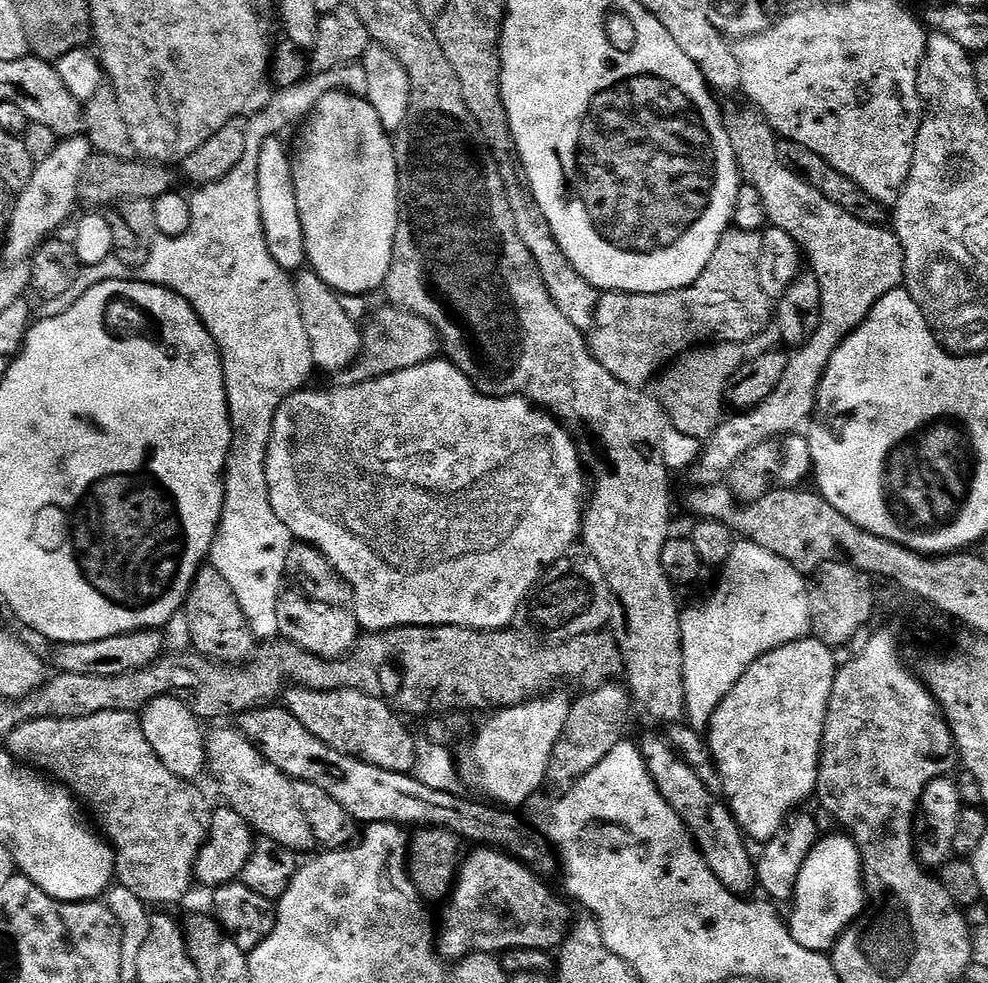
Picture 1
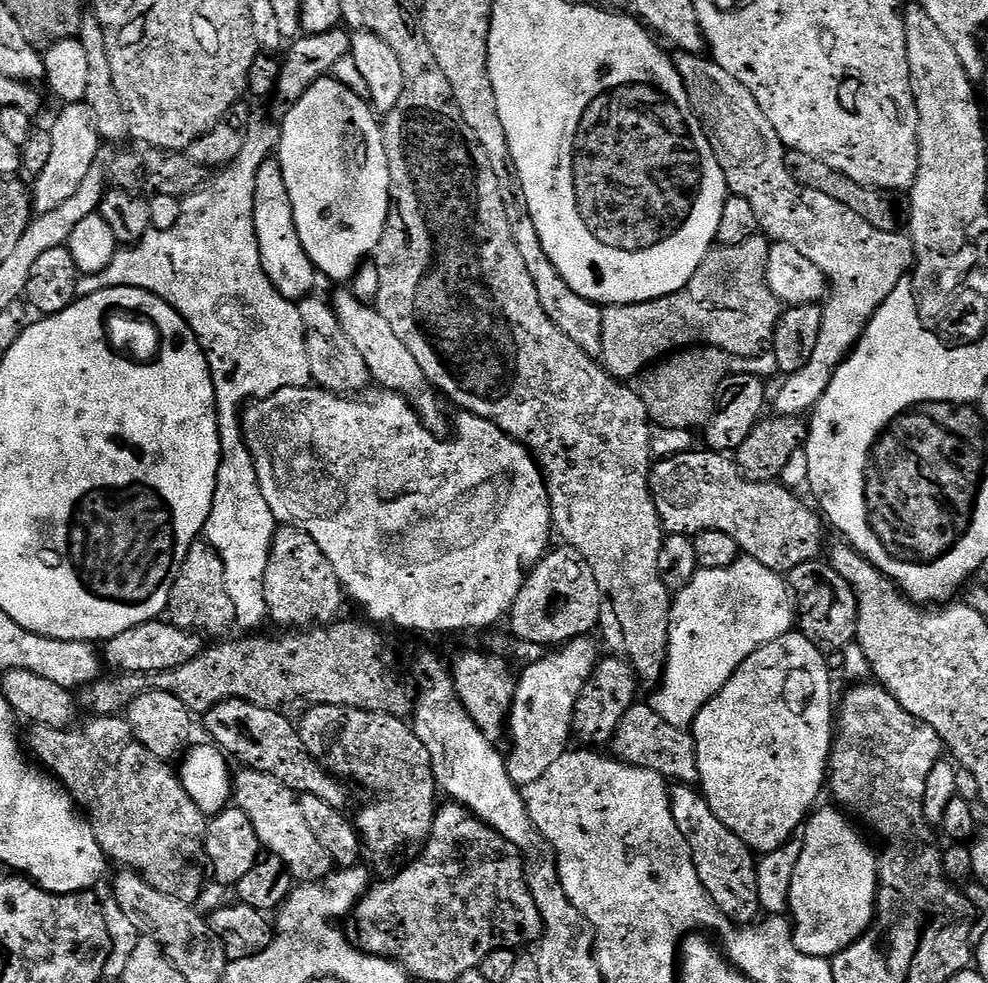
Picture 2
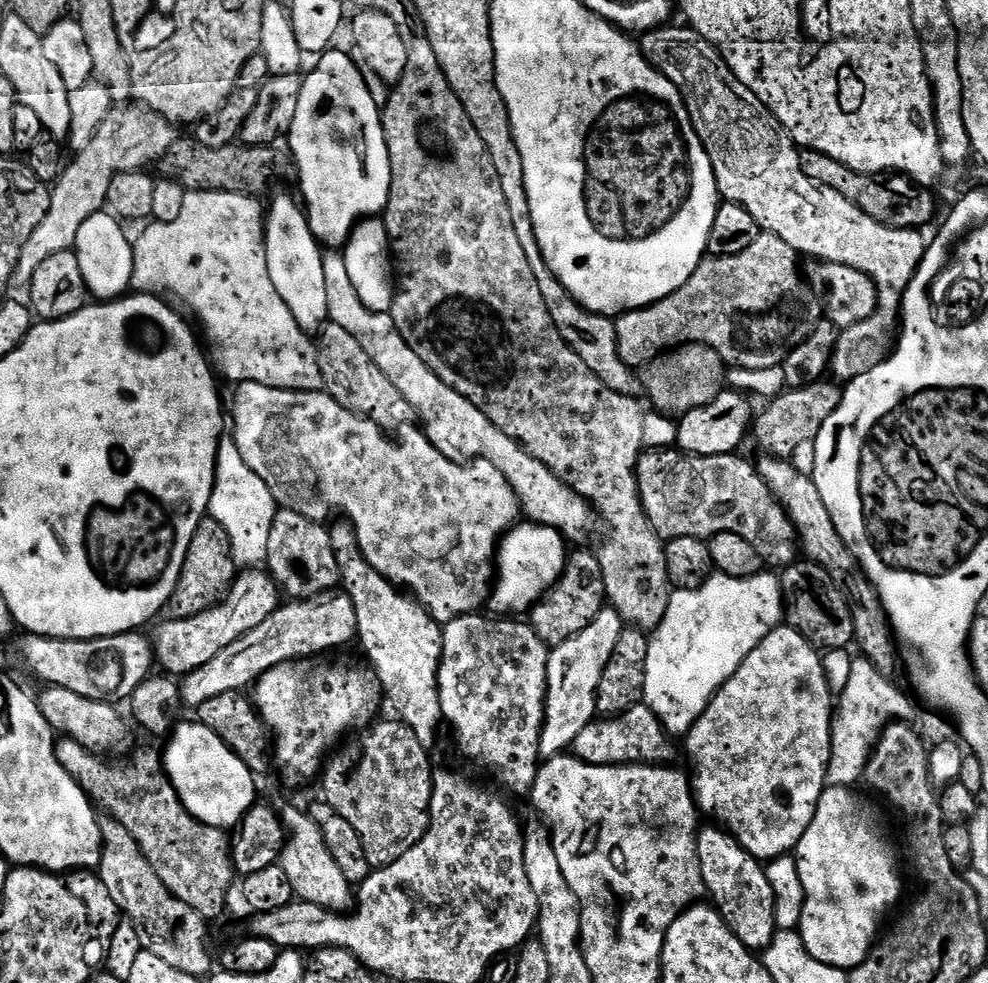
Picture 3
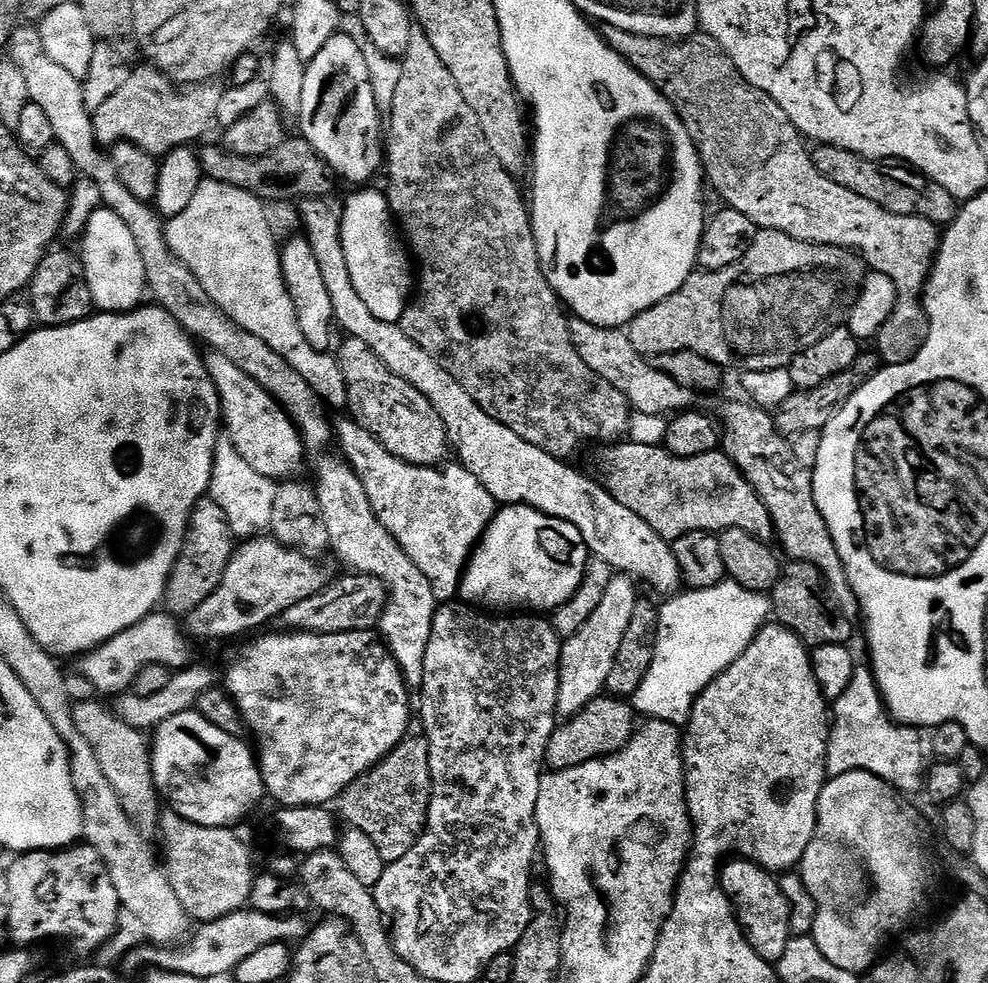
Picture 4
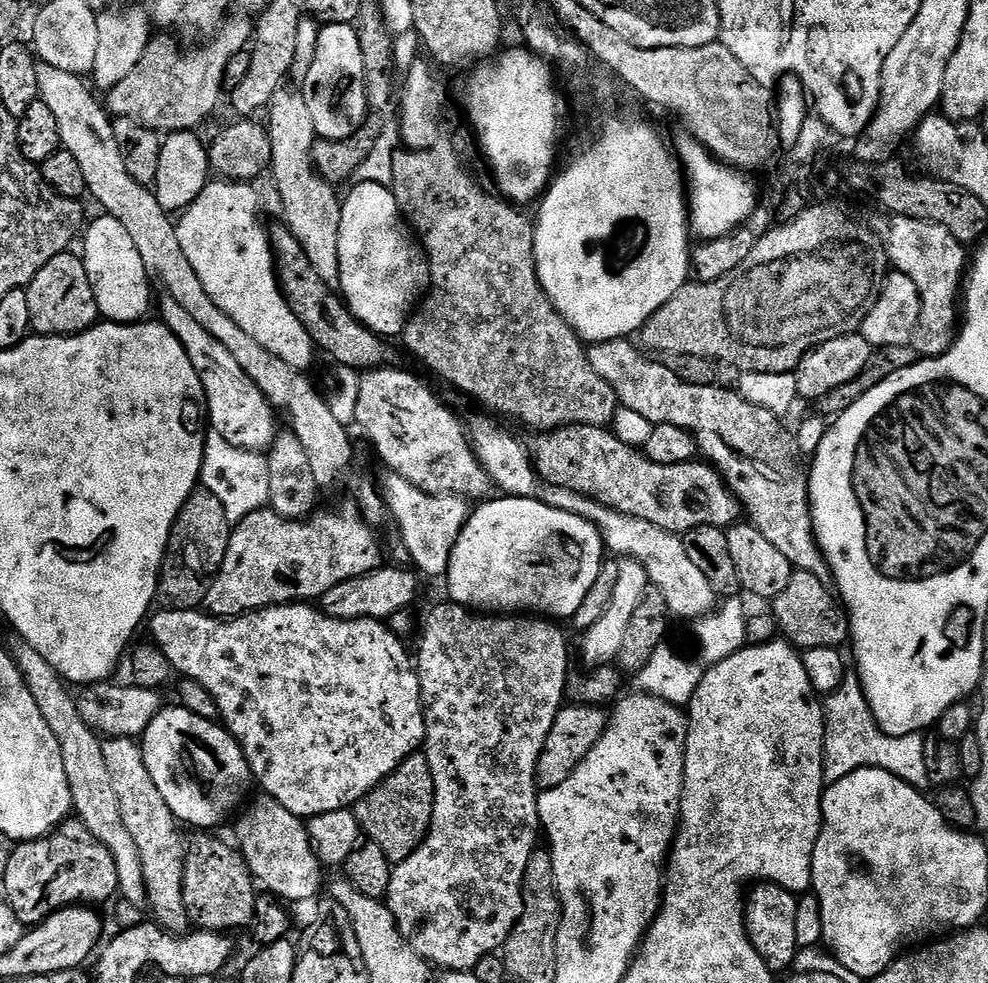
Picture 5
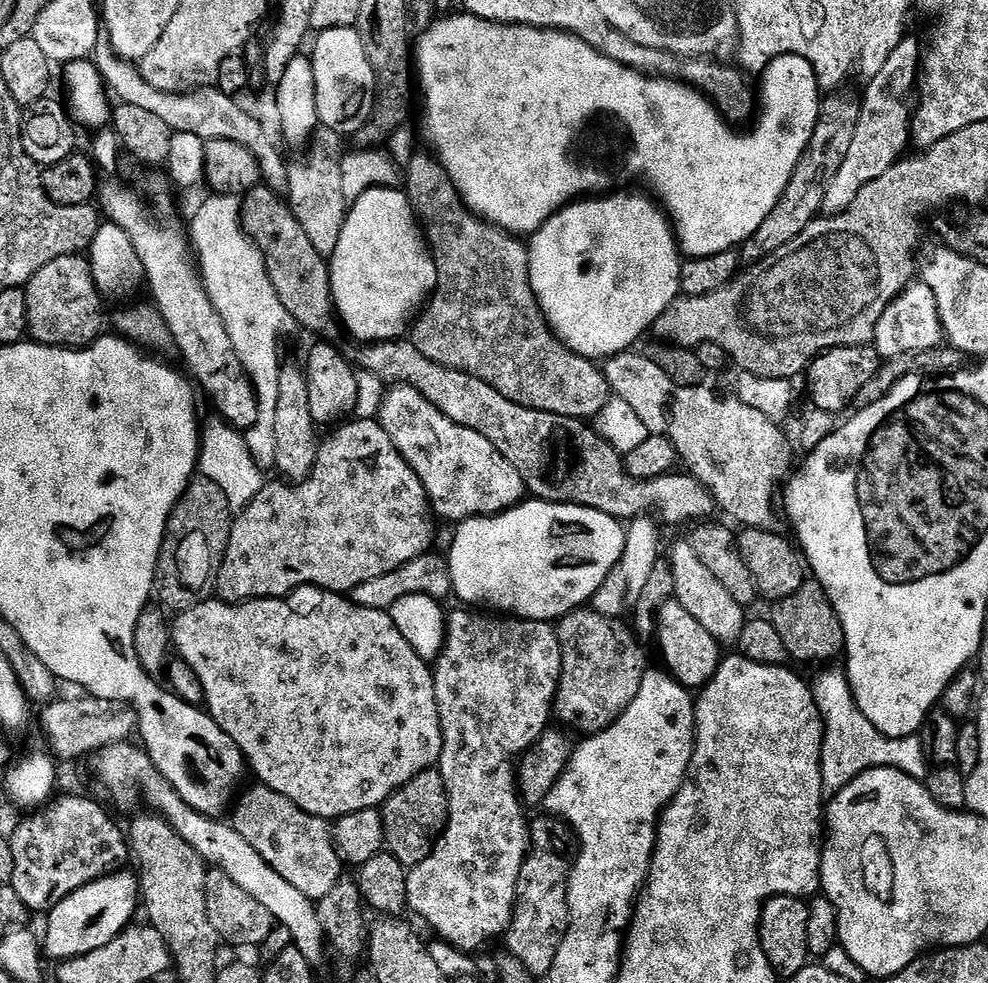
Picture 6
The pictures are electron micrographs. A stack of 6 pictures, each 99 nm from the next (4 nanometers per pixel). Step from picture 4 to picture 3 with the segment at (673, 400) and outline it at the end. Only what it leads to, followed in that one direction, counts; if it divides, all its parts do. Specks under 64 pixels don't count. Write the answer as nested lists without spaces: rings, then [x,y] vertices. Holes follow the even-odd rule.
[[[544,262],[540,268],[536,268],[534,278],[538,281],[538,290],[542,290],[542,302],[546,302],[546,310],[550,310],[550,318],[554,326],[562,334],[564,341],[572,347],[574,354],[606,382],[610,390],[614,390],[623,396],[644,396],[644,383],[640,380],[637,369],[631,368],[624,362],[618,352],[618,334],[616,333],[616,321],[611,316],[599,316],[597,312],[586,310],[575,298],[558,282],[558,278],[550,270],[550,266]]]

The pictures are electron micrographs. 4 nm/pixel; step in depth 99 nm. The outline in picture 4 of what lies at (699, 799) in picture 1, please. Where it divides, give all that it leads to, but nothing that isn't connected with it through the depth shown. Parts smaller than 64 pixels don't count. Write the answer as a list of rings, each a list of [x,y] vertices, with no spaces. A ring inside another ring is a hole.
[[[732,858],[720,869],[720,885],[732,903],[736,920],[754,954],[769,962],[782,959],[793,934],[788,921],[788,899],[780,888],[779,879],[752,860]]]

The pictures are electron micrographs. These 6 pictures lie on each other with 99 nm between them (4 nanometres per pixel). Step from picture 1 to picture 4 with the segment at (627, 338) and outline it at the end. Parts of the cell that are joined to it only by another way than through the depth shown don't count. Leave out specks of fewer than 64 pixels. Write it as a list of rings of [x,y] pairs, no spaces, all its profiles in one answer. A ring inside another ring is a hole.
[[[760,230],[742,262],[734,262],[734,266],[726,266],[726,270],[693,271],[670,298],[662,298],[662,302],[635,316],[626,331],[630,342],[634,342],[634,350],[649,358],[675,352],[697,352],[725,370],[737,368],[740,374],[787,368],[798,354],[810,350],[814,342],[822,342],[828,332],[847,321],[860,296],[865,275],[864,257],[853,249],[811,244],[790,238],[785,232]]]

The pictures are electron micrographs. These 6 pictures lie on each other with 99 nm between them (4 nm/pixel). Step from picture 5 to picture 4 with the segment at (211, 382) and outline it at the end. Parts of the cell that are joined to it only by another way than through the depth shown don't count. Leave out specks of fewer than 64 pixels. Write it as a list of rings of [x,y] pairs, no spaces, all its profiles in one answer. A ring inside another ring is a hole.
[[[211,350],[205,351],[203,358],[206,370],[218,390],[223,431],[226,433],[229,442],[233,444],[234,450],[258,474],[268,476],[272,481],[284,482],[289,478],[295,477],[297,475],[296,471],[304,464],[306,453],[304,444],[300,440],[300,432],[296,428],[295,422],[288,417],[283,406],[266,390],[262,390],[262,386],[258,386],[258,382],[254,382],[254,378],[250,378],[250,374],[242,374],[242,370],[238,370],[238,366],[234,366],[234,362],[230,362],[230,358],[225,358],[223,354],[218,354]]]

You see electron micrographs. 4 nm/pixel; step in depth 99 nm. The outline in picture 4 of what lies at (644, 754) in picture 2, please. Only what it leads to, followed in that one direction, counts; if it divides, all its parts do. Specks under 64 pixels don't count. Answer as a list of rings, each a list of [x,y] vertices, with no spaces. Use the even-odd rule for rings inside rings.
[[[607,694],[595,696],[581,712],[557,723],[546,746],[545,765],[553,772],[561,772],[601,756],[612,756],[627,746],[637,727],[638,713],[627,699]]]

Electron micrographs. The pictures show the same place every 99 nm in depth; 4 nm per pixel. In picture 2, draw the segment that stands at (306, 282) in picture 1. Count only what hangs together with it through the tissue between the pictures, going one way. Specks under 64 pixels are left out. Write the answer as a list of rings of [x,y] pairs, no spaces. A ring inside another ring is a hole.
[[[317,294],[309,295],[299,301],[298,307],[302,314],[304,332],[308,335],[308,353],[310,354],[310,368],[312,379],[321,388],[337,394],[360,394],[367,384],[373,383],[362,354],[350,342],[350,338],[342,330],[340,319],[336,317],[335,307],[328,304]]]

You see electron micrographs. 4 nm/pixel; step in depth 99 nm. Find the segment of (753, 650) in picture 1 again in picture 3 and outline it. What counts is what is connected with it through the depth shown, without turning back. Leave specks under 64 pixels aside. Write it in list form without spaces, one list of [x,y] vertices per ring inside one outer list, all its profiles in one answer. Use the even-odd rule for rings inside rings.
[[[761,570],[755,576],[746,578],[713,574],[700,588],[682,588],[669,595],[666,614],[648,641],[643,699],[643,703],[662,722],[669,736],[687,737],[696,719],[712,701],[714,693],[736,673],[738,666],[742,666],[754,646],[758,646],[766,634],[781,627],[784,620],[784,592],[780,588],[780,576],[767,571]]]

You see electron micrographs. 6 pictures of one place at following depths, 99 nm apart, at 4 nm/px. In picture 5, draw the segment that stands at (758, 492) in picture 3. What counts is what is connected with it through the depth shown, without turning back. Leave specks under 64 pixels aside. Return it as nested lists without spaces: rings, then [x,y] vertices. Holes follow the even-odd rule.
[[[571,424],[565,428],[555,428],[552,432],[539,433],[535,438],[537,440],[530,444],[530,452],[534,457],[536,475],[547,487],[574,490],[622,514],[642,518],[642,522],[654,522],[654,526],[662,526],[662,530],[677,534],[689,532],[698,526],[727,529],[741,519],[739,500],[729,490],[728,483],[720,477],[720,473],[707,462],[652,462],[641,449],[631,448],[607,427],[599,428],[589,424]]]

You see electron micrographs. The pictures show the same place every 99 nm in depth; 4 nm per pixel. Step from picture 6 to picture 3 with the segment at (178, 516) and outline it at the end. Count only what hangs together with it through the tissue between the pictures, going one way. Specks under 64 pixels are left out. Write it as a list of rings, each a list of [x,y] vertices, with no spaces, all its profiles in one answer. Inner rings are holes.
[[[205,518],[198,530],[194,530],[194,538],[190,538],[190,550],[186,550],[186,562],[182,562],[178,586],[168,599],[167,611],[171,619],[190,618],[194,614],[202,614],[202,610],[210,610],[232,589],[232,582],[237,575],[238,565],[232,557],[232,547],[226,530],[222,530],[217,520]]]

